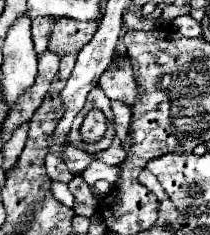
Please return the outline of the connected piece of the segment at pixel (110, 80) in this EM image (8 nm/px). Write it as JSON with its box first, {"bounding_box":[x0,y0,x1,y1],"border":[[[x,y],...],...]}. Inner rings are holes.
{"bounding_box":[98,54,138,108],"border":[[[122,54],[122,64],[108,64],[108,70],[100,78],[98,86],[104,90],[104,94],[110,100],[126,100],[130,108],[134,108],[136,102],[136,92],[138,92],[138,82],[134,80],[134,72],[130,68],[130,58],[128,54]]]}

